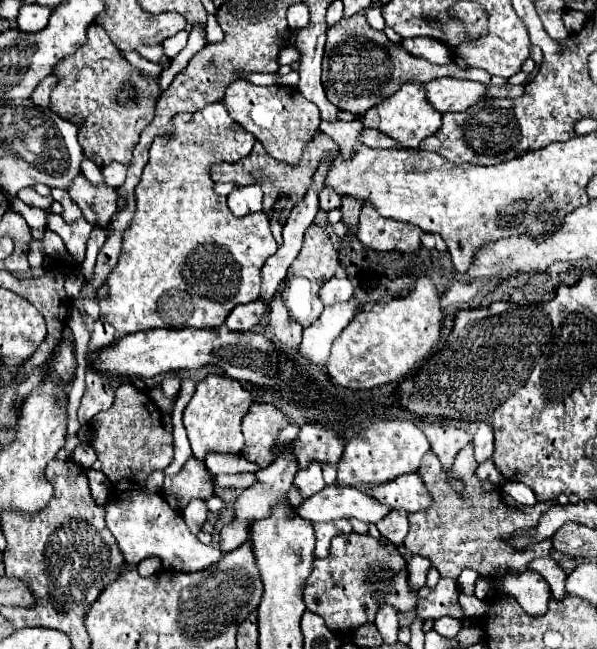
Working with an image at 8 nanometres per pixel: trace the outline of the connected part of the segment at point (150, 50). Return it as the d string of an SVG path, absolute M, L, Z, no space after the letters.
M141 45L141 49L137 49L137 53L139 53L141 57L145 57L147 61L151 61L151 63L163 65L165 69L171 65L171 57L167 57L167 55L163 53L163 47L161 47L161 45L153 45L153 47Z

